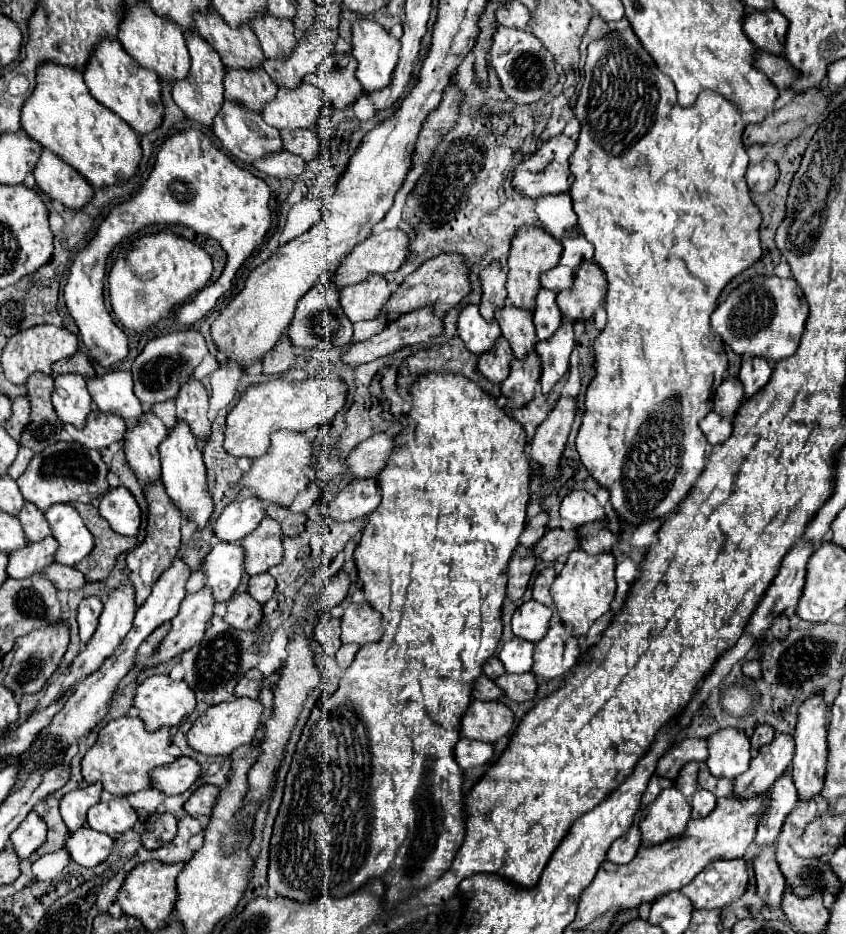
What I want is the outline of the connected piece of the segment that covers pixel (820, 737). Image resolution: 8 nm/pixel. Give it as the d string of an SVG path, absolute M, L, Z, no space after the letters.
M823 694L809 696L797 716L797 728L793 732L795 736L795 758L791 762L791 776L795 780L797 792L801 800L809 800L817 796L825 782L825 762L827 762L827 710L829 702L823 698Z

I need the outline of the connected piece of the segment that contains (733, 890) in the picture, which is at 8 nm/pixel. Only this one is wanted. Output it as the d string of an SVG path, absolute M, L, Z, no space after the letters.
M743 858L719 860L699 872L681 892L691 900L693 908L725 908L743 896L747 882L749 876Z

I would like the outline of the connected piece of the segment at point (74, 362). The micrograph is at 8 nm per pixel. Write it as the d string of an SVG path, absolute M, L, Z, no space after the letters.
M81 350L75 352L71 358L65 358L65 360L59 360L59 362L53 364L53 376L59 376L63 372L65 374L75 372L75 374L81 374L81 376L95 376L91 360Z

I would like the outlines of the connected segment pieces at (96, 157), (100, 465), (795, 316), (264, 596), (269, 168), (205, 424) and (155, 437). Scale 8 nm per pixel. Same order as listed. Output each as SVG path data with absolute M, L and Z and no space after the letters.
M41 64L35 90L21 108L21 128L81 172L93 186L117 184L131 178L141 160L139 136L89 94L83 72L75 68Z
M57 442L49 448L35 454L27 466L27 470L15 480L23 498L33 502L39 510L47 510L57 502L93 502L99 496L107 494L109 468L101 458L101 452L93 452L77 442Z
M753 276L745 280L743 284L729 292L725 302L717 306L717 310L711 316L711 328L735 354L745 356L739 378L745 386L747 398L751 398L769 382L771 378L769 362L779 362L783 358L793 356L793 352L799 346L799 338L803 334L807 316L809 306L795 280L777 276Z
M257 574L253 578L249 578L249 586L247 586L247 592L261 604L265 604L271 596L273 596L273 590L275 590L275 580L271 574Z
M273 152L273 156L263 156L261 160L255 160L253 166L267 176L275 178L295 178L305 170L305 160L301 156L293 156L291 152Z
M191 376L185 384L181 384L179 394L175 398L175 406L177 406L177 418L185 420L195 436L203 436L207 440L211 432L211 424L207 420L209 394L197 378Z
M145 410L141 420L133 428L125 430L123 452L125 460L139 478L139 484L151 484L161 478L159 444L167 436L167 426L157 418L153 410Z

